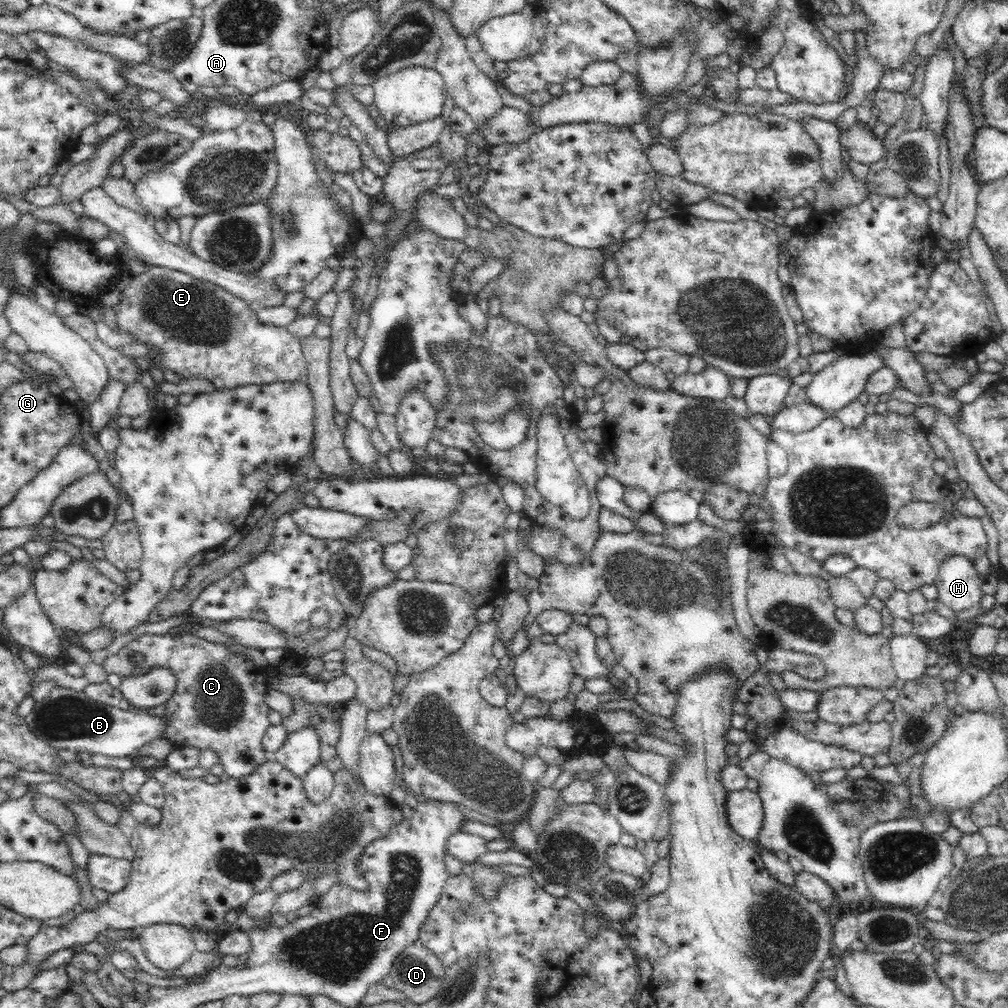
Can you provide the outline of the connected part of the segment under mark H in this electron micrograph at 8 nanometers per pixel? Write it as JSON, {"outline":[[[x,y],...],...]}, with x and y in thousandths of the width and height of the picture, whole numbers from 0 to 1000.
{"outline":[[[958,553],[938,554],[928,575],[932,600],[938,600],[947,609],[972,601],[975,587],[970,569],[965,558]]]}

